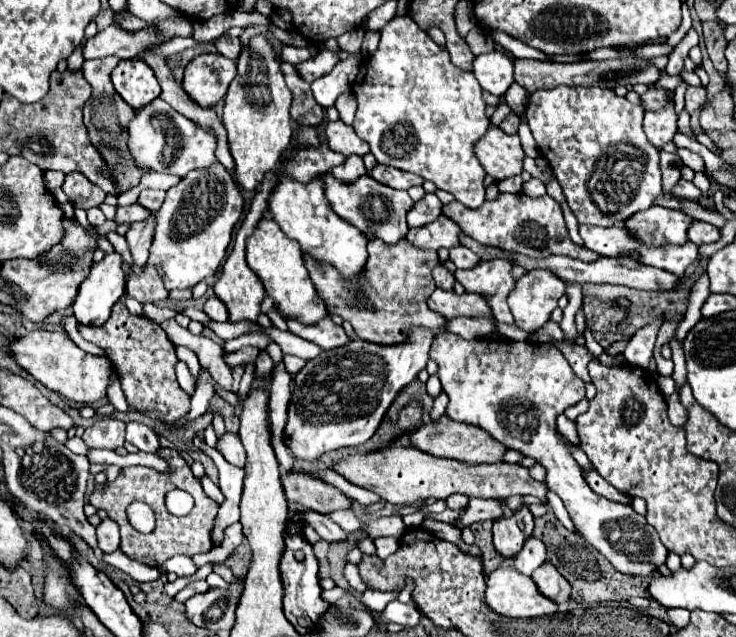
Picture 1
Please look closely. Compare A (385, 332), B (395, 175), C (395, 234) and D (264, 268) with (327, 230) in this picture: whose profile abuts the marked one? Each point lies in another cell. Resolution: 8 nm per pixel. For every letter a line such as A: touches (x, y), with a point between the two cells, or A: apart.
A: touches (327, 265)
B: apart
C: touches (337, 214)
D: touches (284, 234)

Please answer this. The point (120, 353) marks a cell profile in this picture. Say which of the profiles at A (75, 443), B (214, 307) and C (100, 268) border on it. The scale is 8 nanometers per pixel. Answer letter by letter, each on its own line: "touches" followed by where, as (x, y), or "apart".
A: apart
B: apart
C: touches (105, 321)

